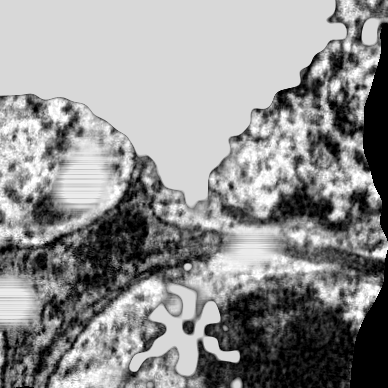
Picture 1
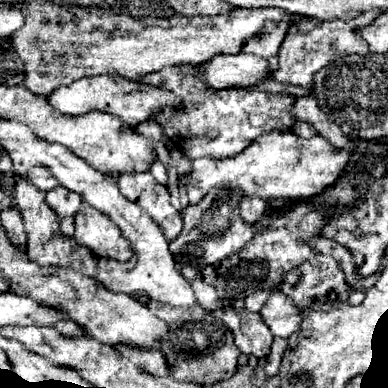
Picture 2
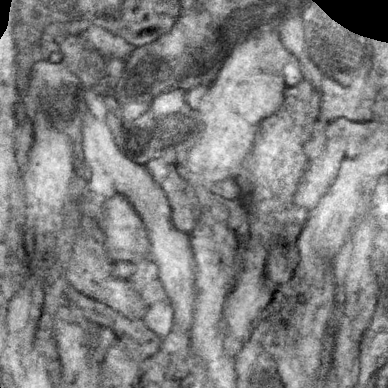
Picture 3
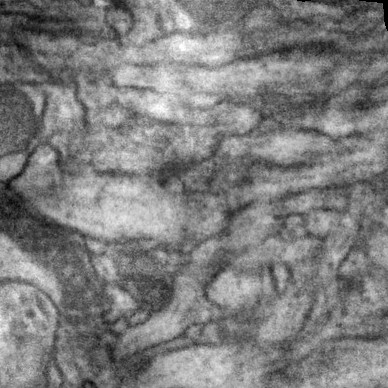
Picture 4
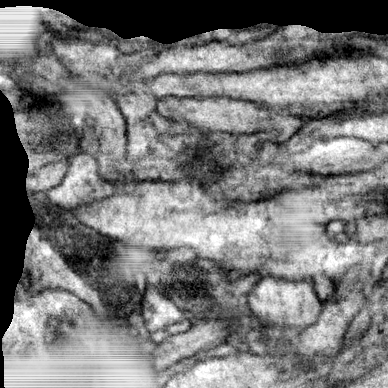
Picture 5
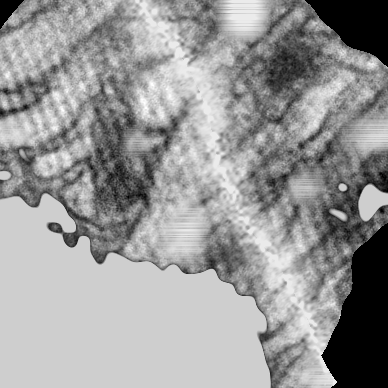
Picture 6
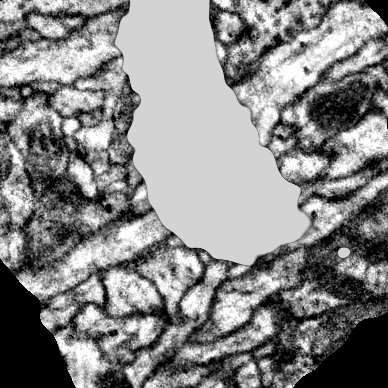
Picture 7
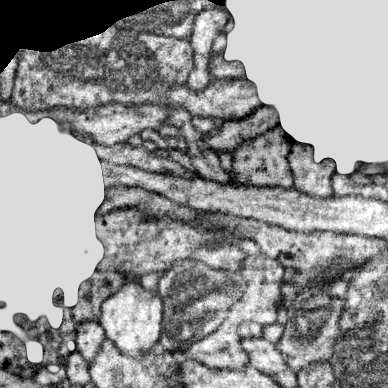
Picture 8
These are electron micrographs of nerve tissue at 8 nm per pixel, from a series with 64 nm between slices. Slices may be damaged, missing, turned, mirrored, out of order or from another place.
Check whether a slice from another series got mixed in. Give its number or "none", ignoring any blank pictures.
1

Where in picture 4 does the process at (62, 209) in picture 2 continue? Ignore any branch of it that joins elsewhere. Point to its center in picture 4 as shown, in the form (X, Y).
(293, 228)

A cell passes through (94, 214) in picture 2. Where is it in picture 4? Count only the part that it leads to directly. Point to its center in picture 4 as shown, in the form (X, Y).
(241, 294)

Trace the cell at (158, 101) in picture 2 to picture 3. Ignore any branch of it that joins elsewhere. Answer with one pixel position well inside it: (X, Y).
(250, 294)

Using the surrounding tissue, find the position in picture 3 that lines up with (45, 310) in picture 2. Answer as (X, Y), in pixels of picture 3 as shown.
(38, 261)

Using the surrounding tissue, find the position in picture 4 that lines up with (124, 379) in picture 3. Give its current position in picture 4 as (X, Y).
(384, 239)

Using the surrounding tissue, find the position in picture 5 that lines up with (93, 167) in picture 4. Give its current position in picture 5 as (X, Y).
(133, 176)

